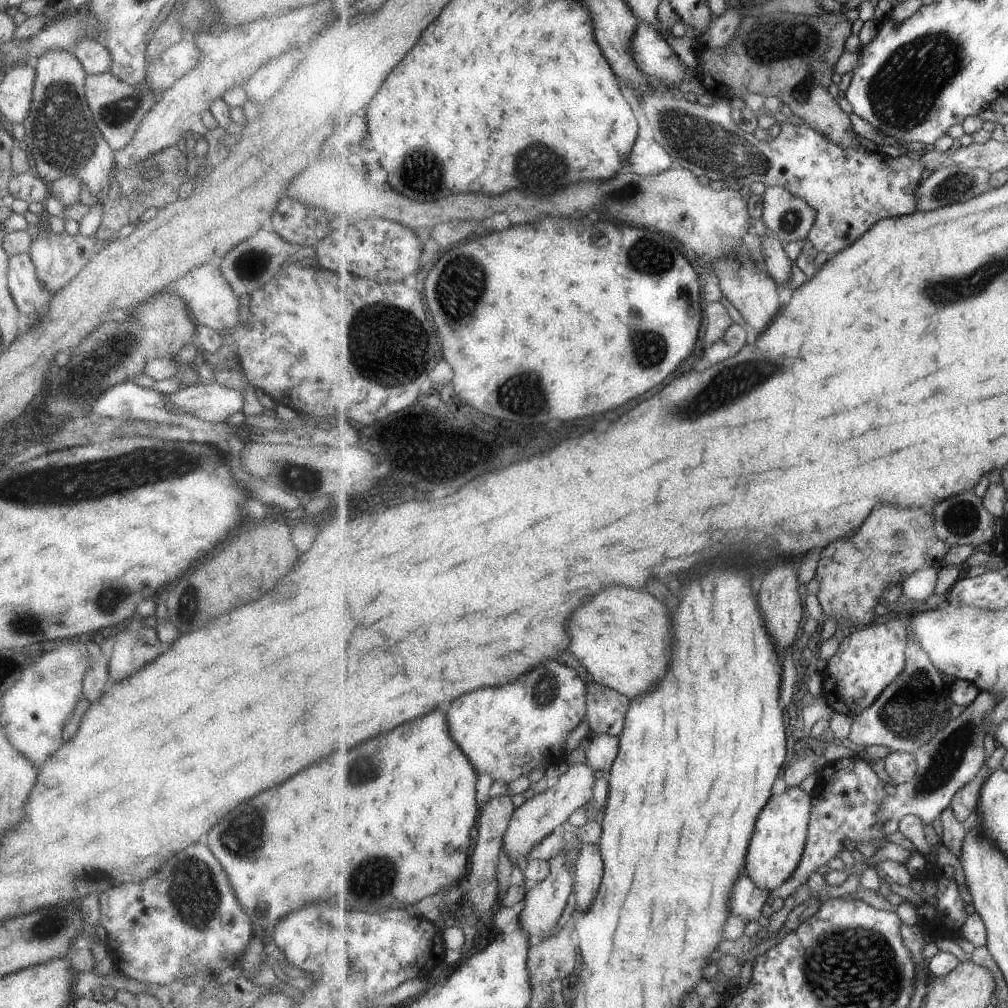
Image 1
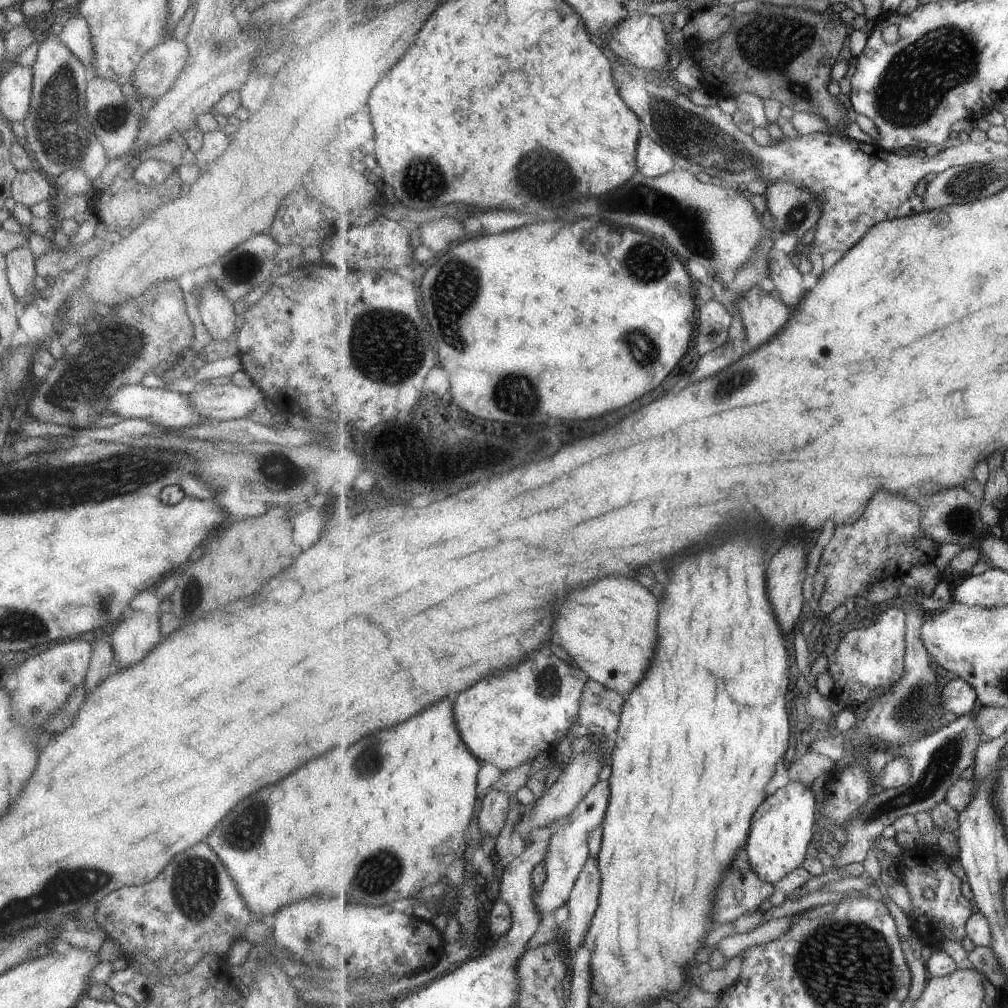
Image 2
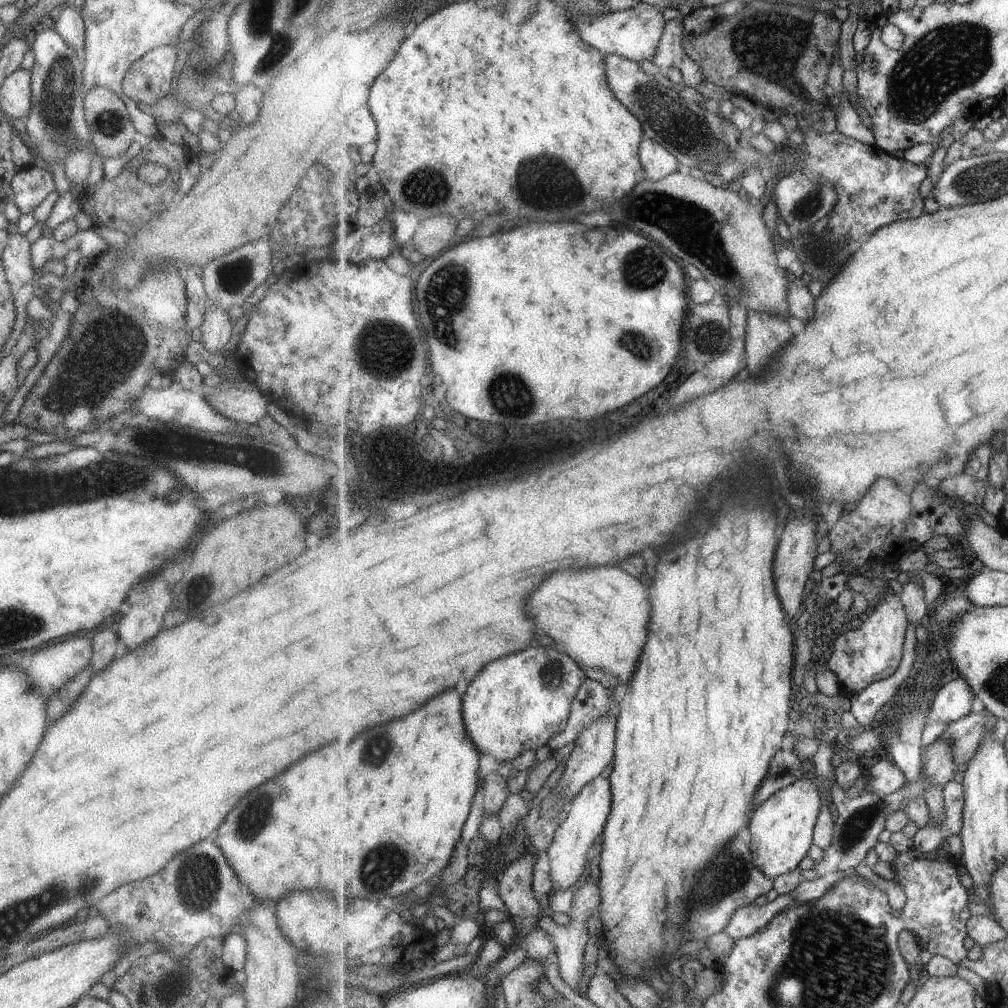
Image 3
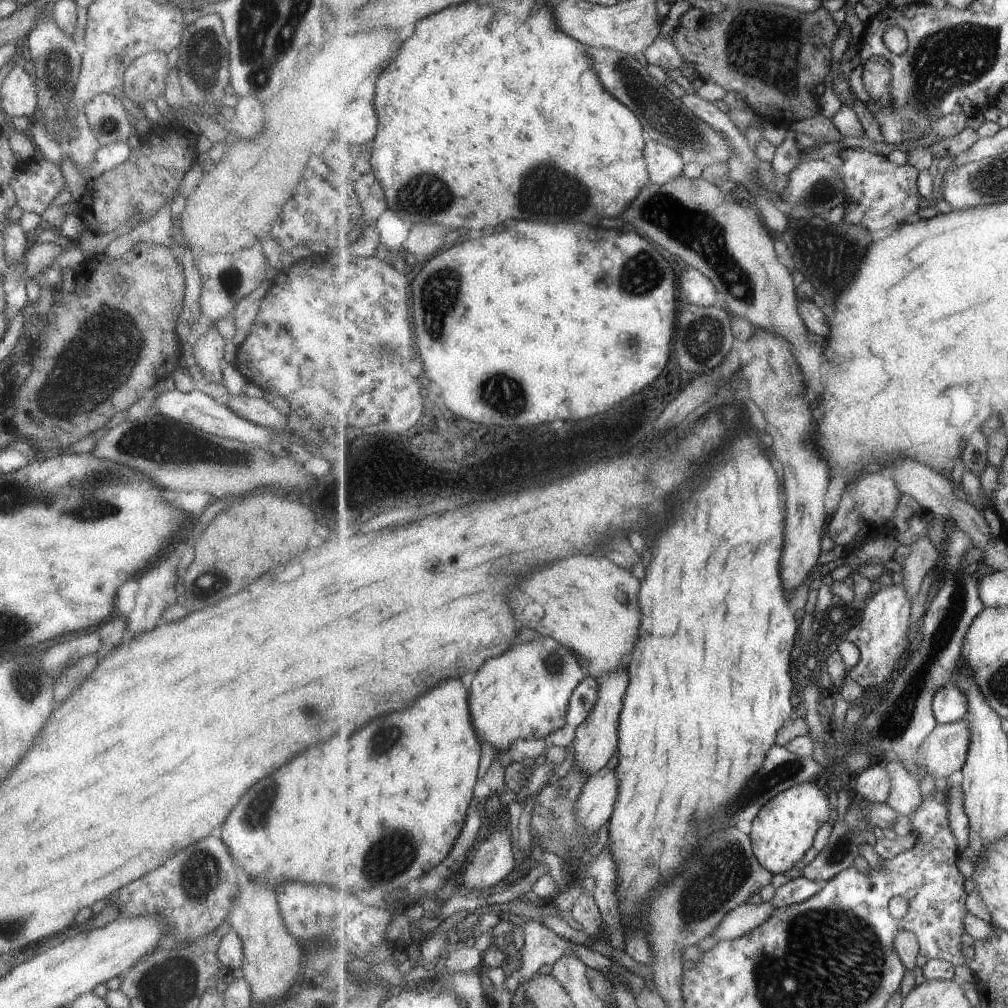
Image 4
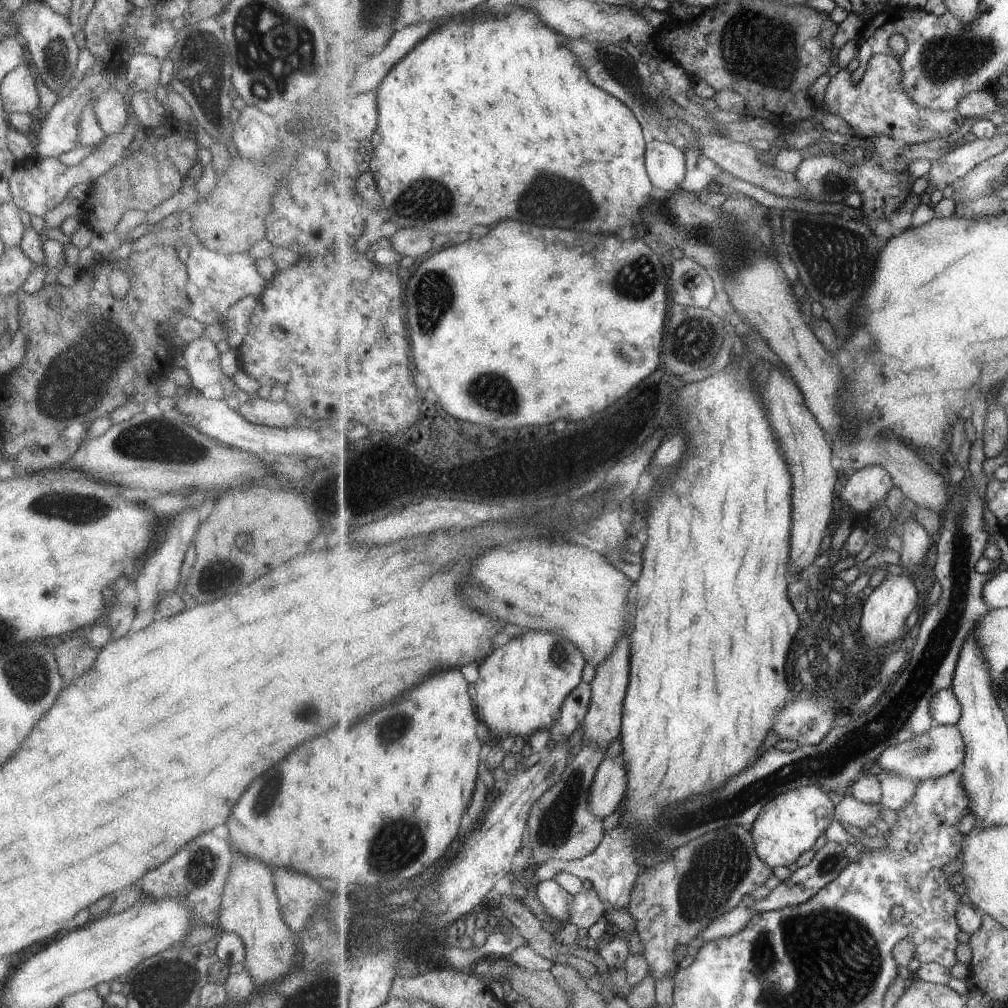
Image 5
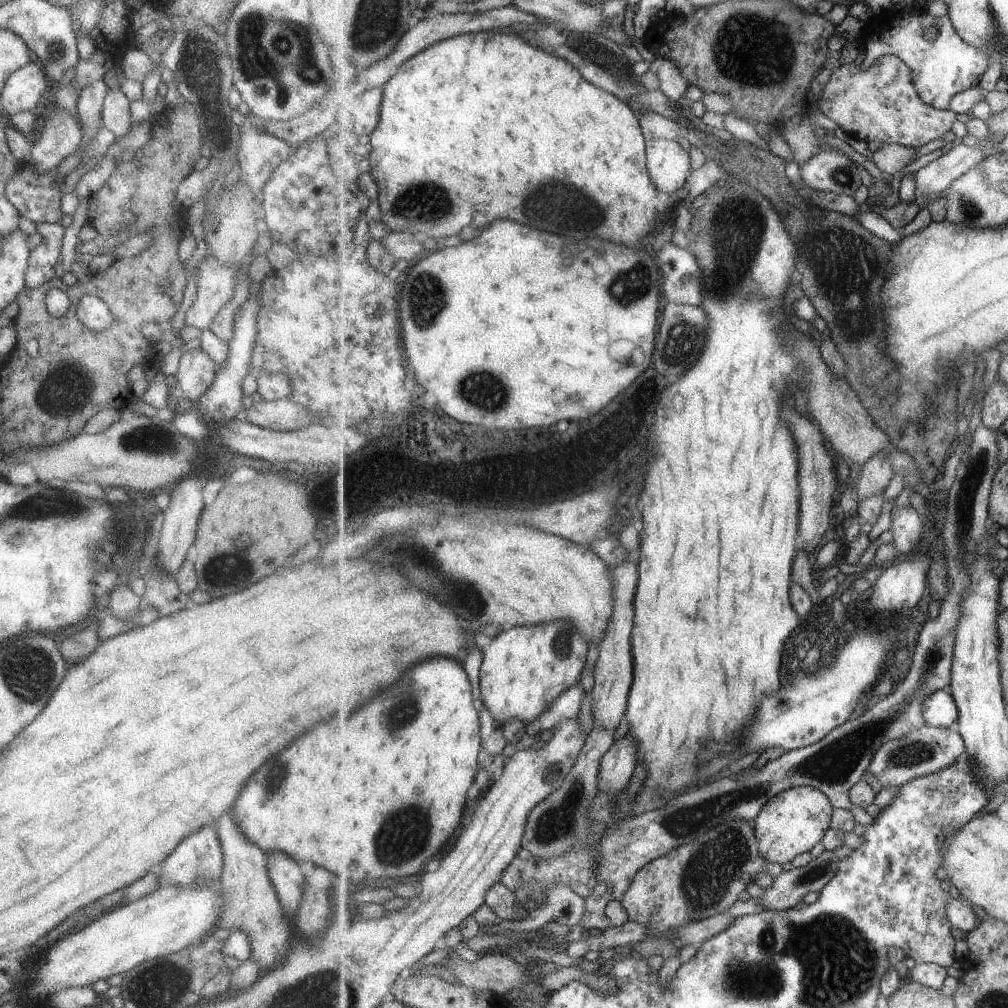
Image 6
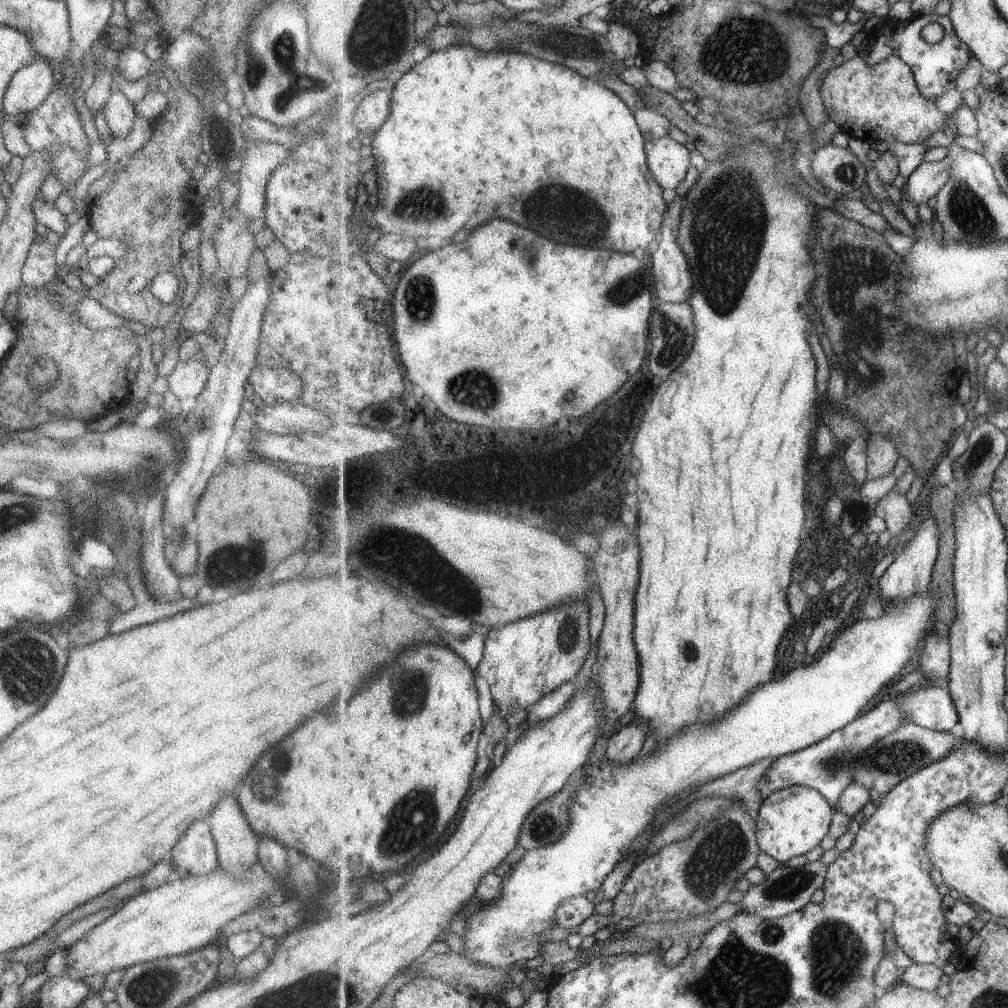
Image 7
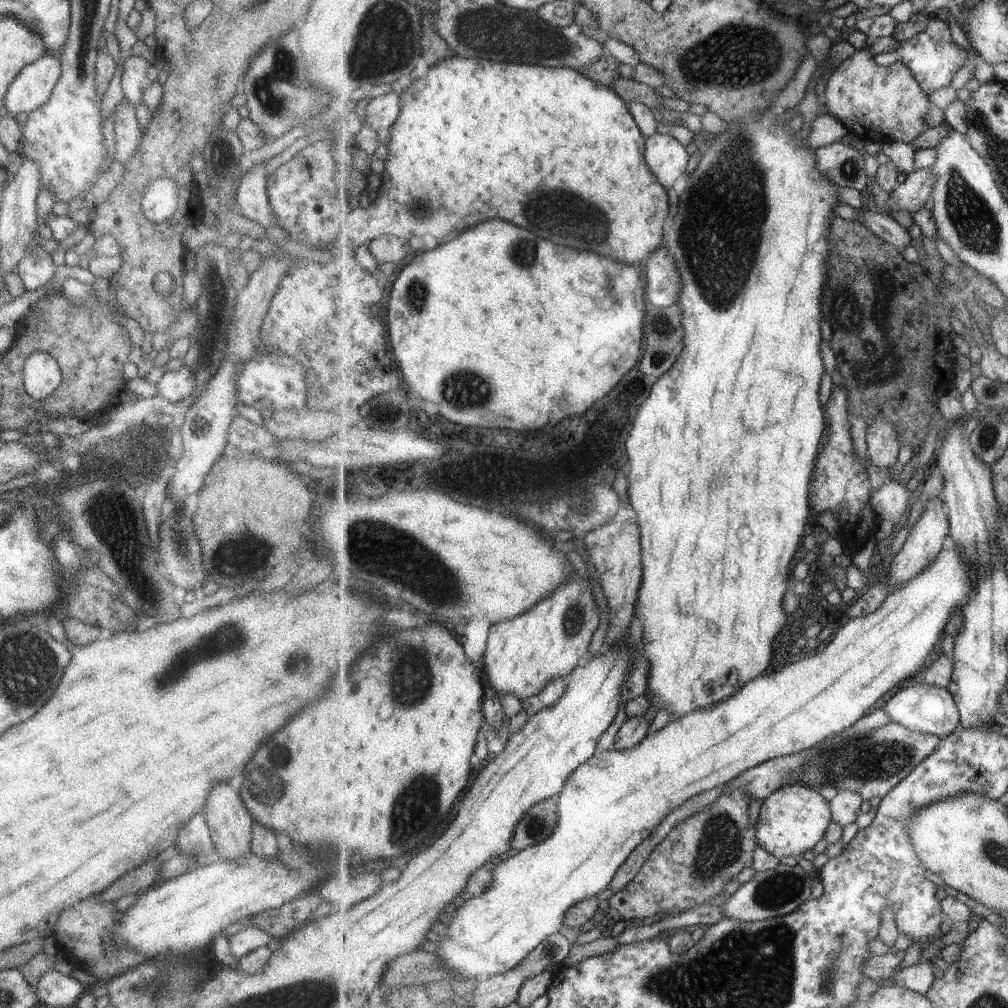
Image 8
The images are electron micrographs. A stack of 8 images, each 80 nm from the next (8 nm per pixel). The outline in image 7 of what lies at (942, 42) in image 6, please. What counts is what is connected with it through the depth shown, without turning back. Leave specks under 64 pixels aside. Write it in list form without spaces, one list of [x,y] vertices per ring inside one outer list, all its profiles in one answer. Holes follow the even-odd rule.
[[[930,12],[928,15],[911,15],[909,19],[904,21],[890,19],[888,16],[884,18],[887,18],[887,20],[880,27],[867,34],[868,44],[866,48],[869,48],[869,52],[866,55],[867,62],[871,66],[875,66],[891,55],[902,58],[913,69],[919,92],[927,100],[934,103],[942,94],[953,90],[955,84],[957,84],[957,76],[965,68],[969,68],[969,64],[971,64],[971,60],[975,56],[974,52],[963,44],[962,40],[955,34],[954,24],[950,16]],[[931,22],[937,22],[944,30],[943,39],[934,44],[925,42],[925,38],[921,36],[921,30]]]

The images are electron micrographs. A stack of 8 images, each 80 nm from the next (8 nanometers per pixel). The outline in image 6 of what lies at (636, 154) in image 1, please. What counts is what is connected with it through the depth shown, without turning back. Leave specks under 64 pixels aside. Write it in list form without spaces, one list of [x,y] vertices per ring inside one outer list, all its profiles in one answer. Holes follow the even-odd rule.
[[[651,138],[646,141],[646,157],[650,177],[659,191],[675,194],[691,174],[691,158],[679,142]]]

